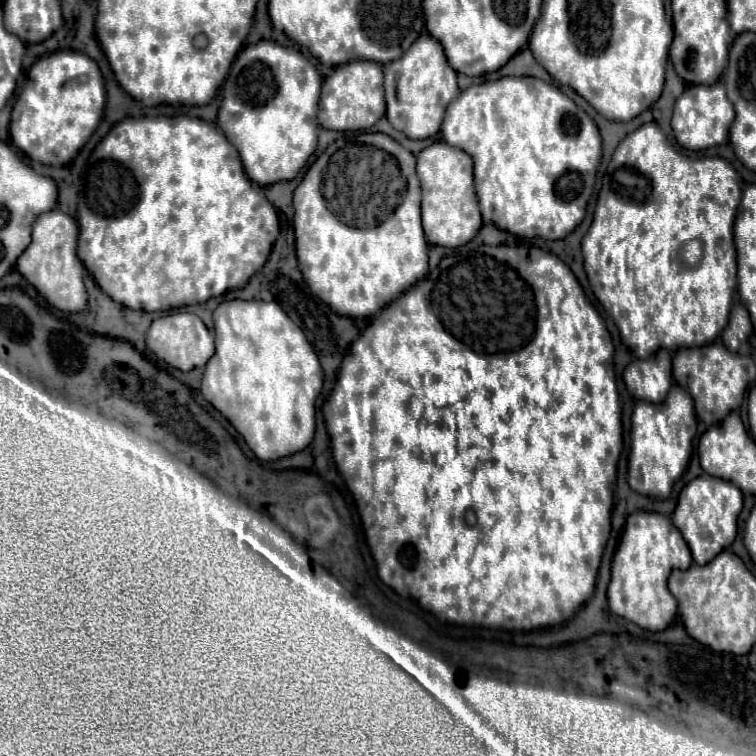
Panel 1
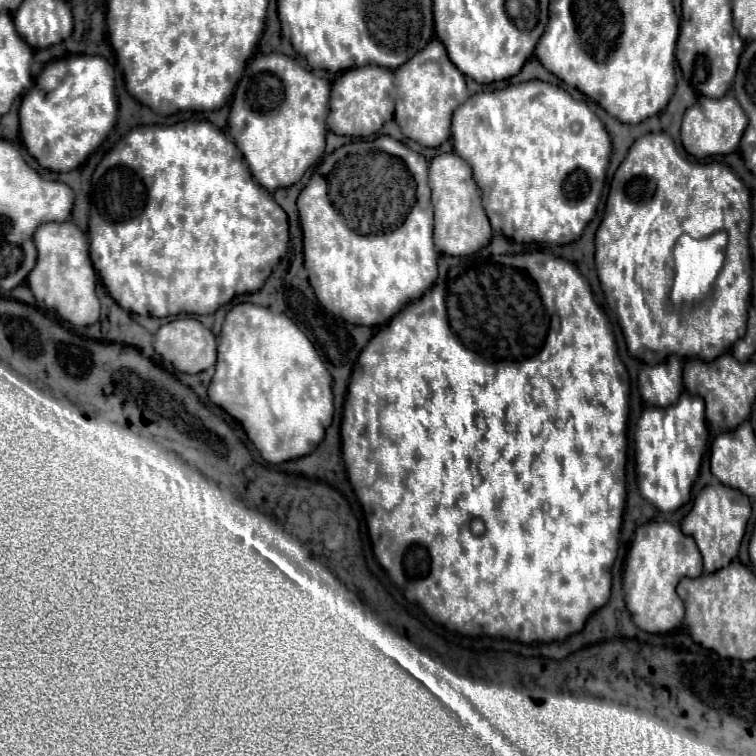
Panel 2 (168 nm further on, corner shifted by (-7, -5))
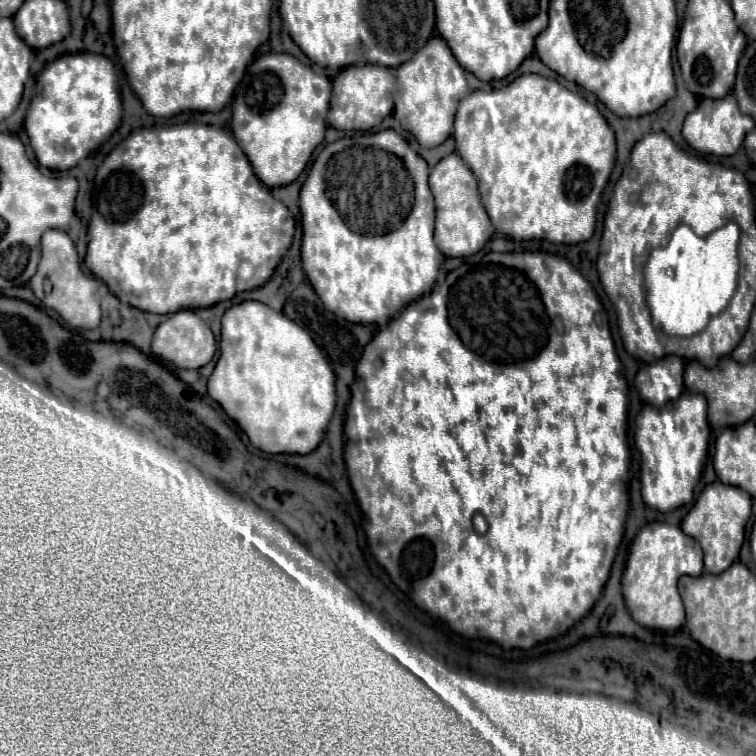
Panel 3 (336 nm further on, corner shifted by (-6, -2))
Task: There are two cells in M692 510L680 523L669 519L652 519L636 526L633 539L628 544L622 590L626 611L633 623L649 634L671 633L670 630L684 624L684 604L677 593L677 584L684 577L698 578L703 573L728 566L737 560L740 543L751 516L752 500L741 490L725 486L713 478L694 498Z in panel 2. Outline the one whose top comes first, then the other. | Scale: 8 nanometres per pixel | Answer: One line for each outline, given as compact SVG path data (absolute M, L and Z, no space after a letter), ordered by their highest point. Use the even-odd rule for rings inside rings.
M713 478L710 484L698 492L693 502L692 510L680 522L682 533L694 538L700 549L703 573L714 573L737 560L746 524L751 516L752 500L741 490L725 486Z
M656 518L634 528L621 579L626 611L636 627L650 635L670 634L670 630L684 624L685 606L678 596L677 584L684 577L703 575L703 556L694 538L682 533L680 523L669 520L659 522L660 518Z

